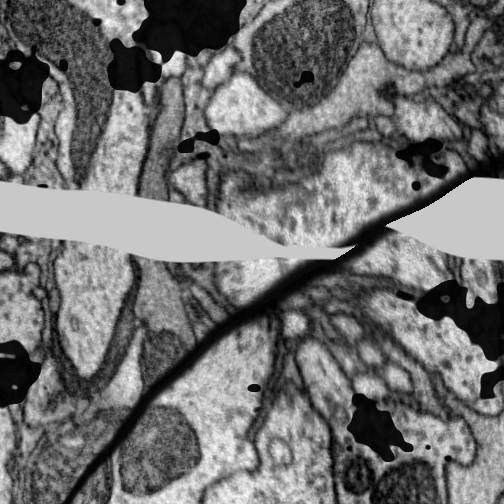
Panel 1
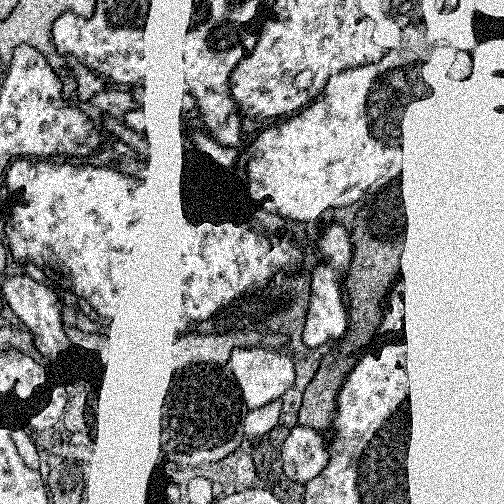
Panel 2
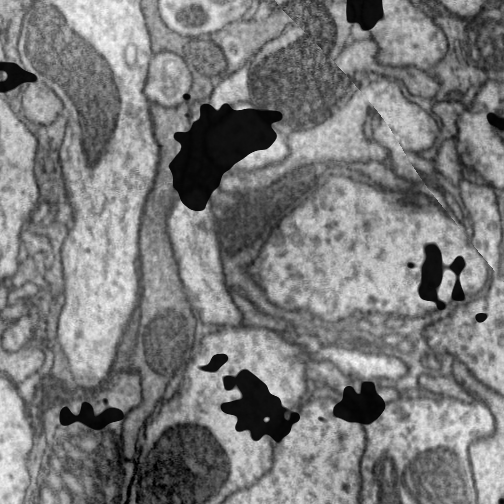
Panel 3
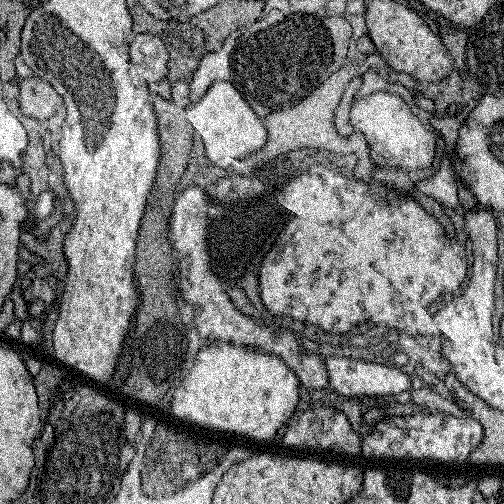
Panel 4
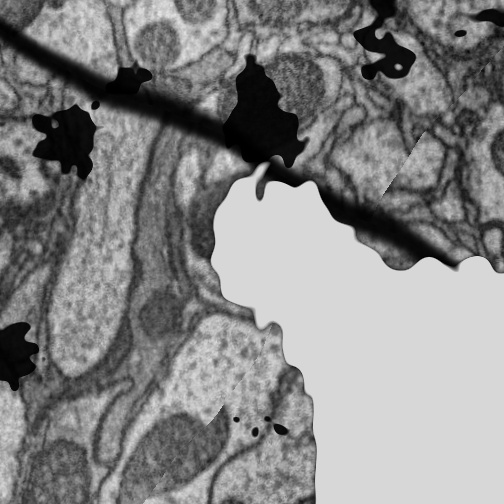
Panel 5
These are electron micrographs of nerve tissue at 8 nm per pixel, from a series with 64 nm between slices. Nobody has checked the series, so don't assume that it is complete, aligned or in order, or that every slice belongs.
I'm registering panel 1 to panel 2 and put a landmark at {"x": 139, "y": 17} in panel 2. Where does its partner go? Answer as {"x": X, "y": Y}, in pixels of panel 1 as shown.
{"x": 405, "y": 478}

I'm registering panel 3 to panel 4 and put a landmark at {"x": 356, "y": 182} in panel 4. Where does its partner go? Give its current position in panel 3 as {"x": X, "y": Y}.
{"x": 378, "y": 197}

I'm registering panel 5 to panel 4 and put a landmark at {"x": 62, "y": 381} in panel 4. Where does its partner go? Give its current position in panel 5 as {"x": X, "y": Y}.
{"x": 46, "y": 389}

